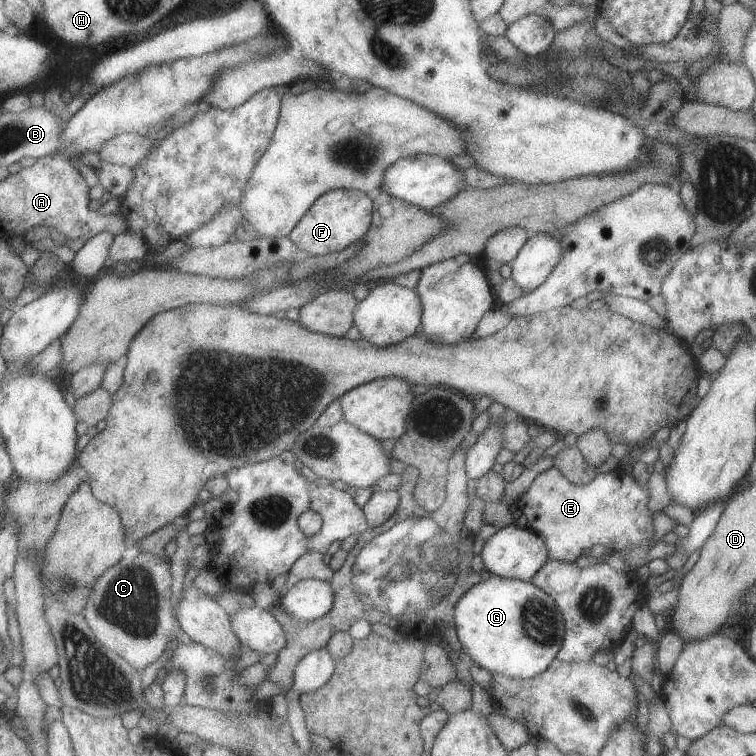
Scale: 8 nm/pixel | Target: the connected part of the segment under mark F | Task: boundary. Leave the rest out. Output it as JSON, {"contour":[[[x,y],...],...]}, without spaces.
{"contour":[[[337,189],[323,194],[293,229],[290,237],[305,255],[331,255],[357,244],[371,230],[374,197],[357,189]]]}

